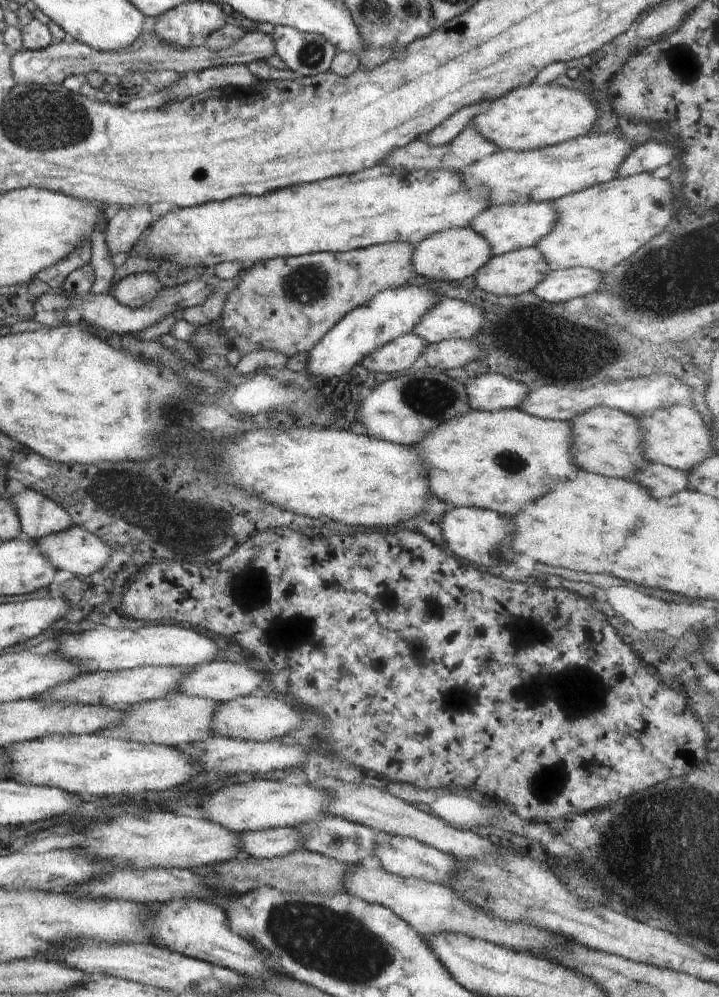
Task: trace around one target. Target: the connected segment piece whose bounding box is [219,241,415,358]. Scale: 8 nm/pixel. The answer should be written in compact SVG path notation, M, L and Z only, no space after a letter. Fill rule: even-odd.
M402 241L372 245L346 252L319 252L297 257L277 258L253 263L239 272L237 286L229 292L219 316L221 327L232 347L240 354L252 350L274 350L288 358L309 352L344 316L366 304L375 294L404 287L413 274L412 253L415 246Z

